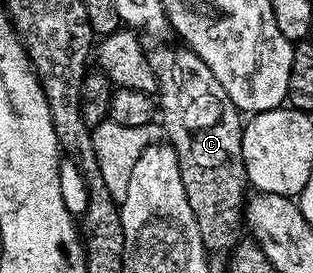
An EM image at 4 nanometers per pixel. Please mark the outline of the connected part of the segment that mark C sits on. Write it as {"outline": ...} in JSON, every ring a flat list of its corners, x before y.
{"outline":[[157,43,146,50,159,90,159,121,179,159,183,191,210,254,228,254,243,237,247,178,243,163,243,114,231,103,219,79,192,49]]}

